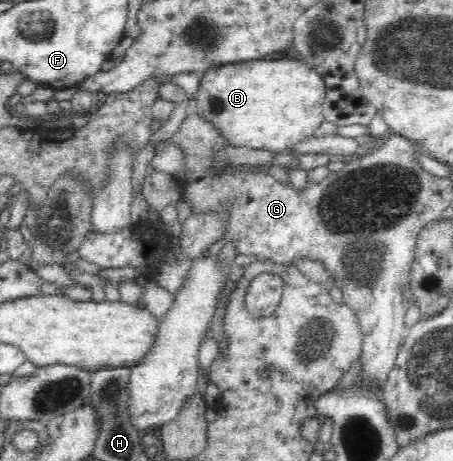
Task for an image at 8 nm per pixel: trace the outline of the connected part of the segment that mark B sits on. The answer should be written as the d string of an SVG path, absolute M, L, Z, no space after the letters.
M297 58L235 61L211 67L201 75L193 109L203 120L218 128L226 145L269 150L278 154L289 152L297 143L318 134L319 126L324 121L322 104L325 95L326 84L322 76Z

